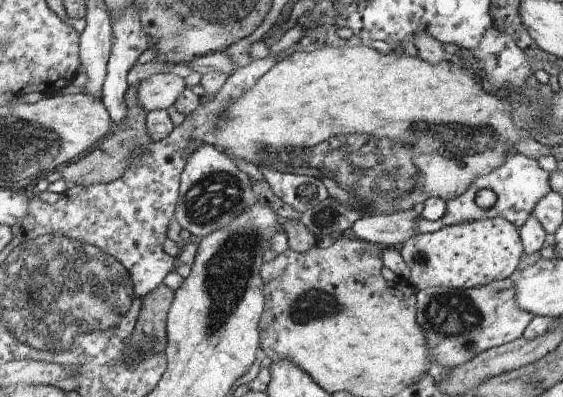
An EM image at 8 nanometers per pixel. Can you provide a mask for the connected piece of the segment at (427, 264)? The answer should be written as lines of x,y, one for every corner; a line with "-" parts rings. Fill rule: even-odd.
503,218
466,221
445,226
435,233
421,233
411,237
401,252
411,275
409,284
421,291
427,288
475,288
493,281
516,276
525,255
520,229

